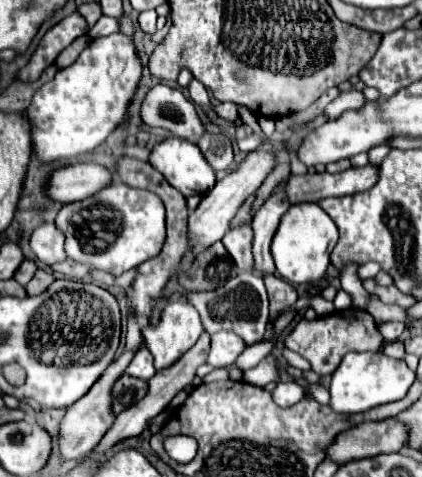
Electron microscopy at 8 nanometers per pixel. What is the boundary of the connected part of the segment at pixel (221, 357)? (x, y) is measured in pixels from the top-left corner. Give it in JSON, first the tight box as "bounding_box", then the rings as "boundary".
{"bounding_box":[207,332,245,368],"boundary":[[[217,332],[211,336],[211,352],[207,358],[207,364],[221,368],[231,366],[237,356],[245,350],[245,342],[235,332]]]}

